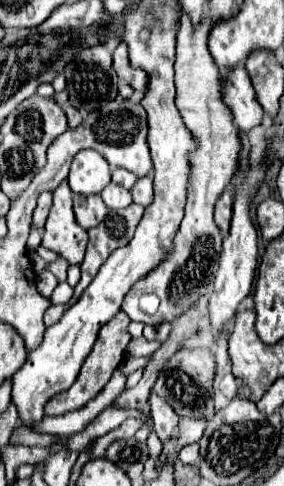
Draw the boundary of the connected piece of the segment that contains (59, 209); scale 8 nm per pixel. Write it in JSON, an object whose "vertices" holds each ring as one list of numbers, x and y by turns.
{"vertices":[[62,182,54,190,54,206,52,206,52,210,48,214,48,220,46,220,46,232,44,232,44,238,42,238,42,246,48,248,48,250,54,250,62,258,66,258,68,264,82,264,84,252,86,252,86,242,88,242,86,230,80,228,78,222,74,220,72,190,70,190,70,186,66,182]]}

